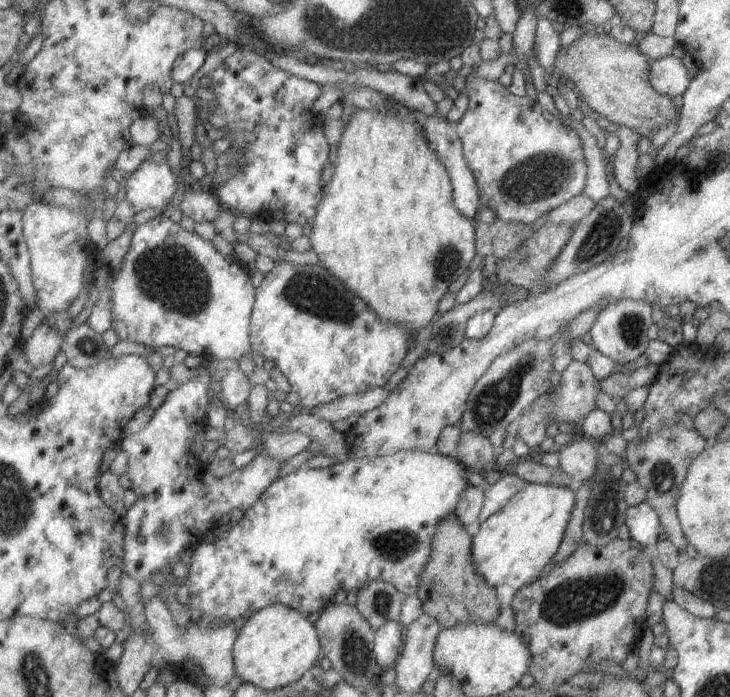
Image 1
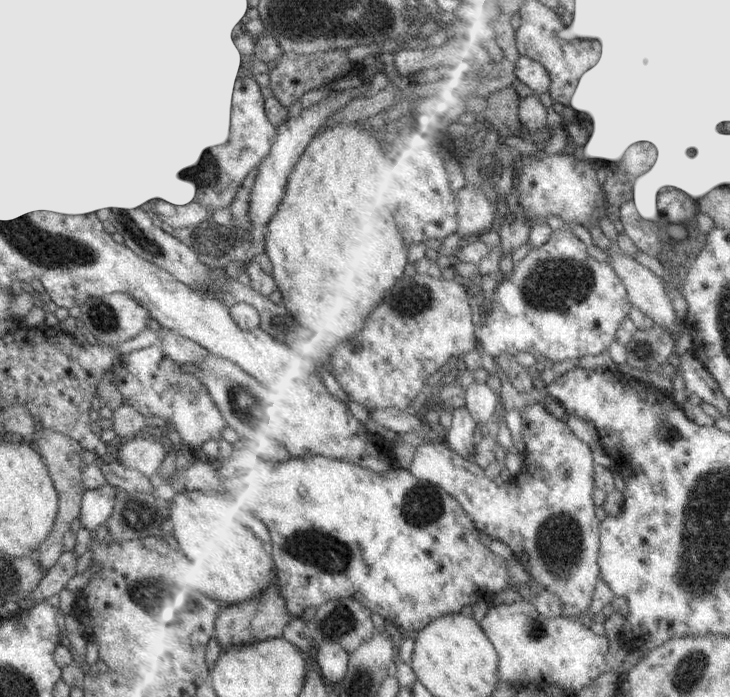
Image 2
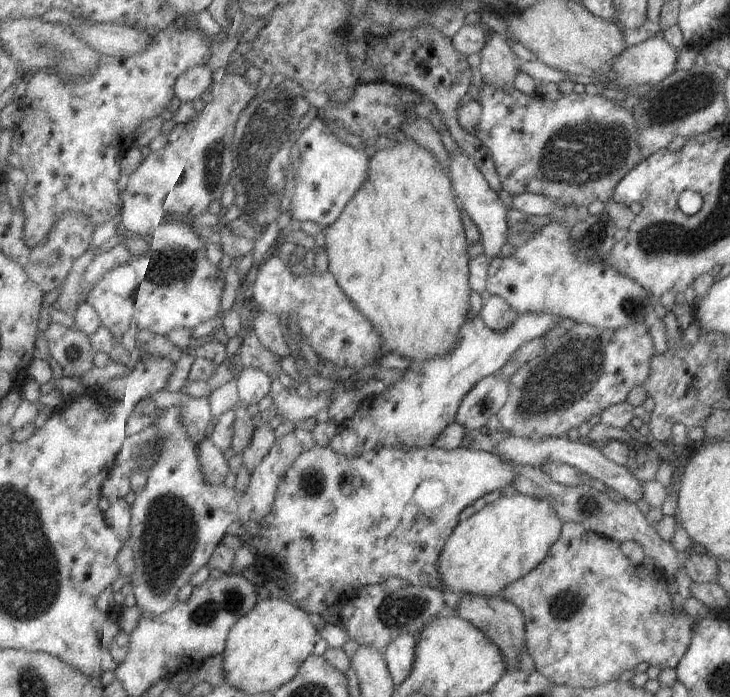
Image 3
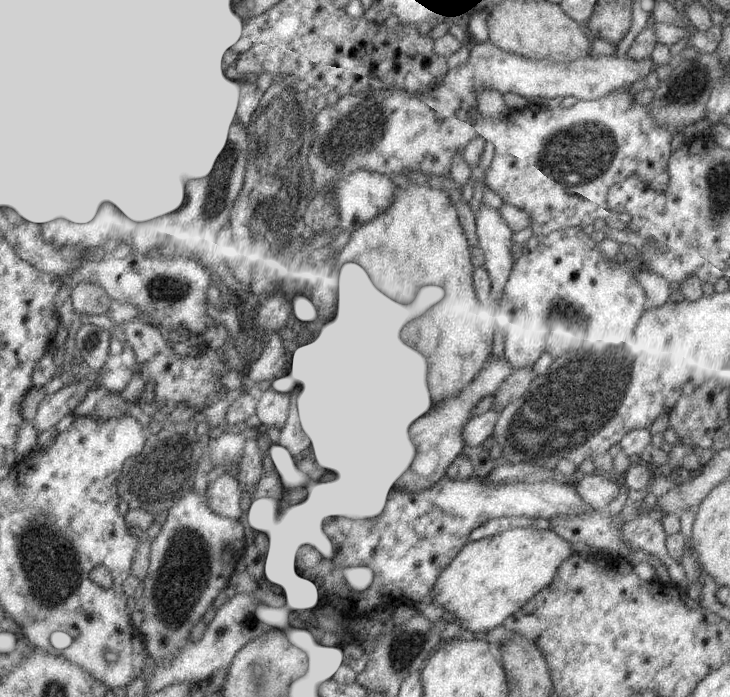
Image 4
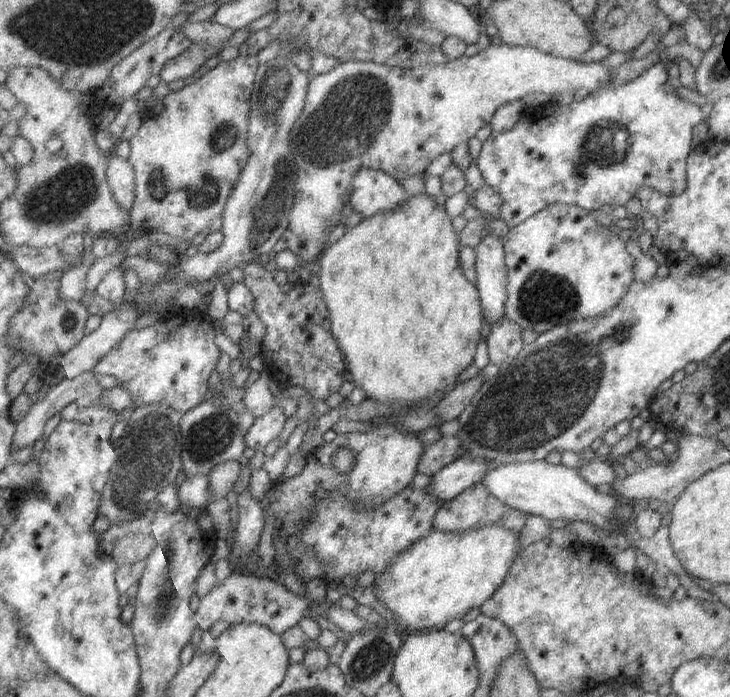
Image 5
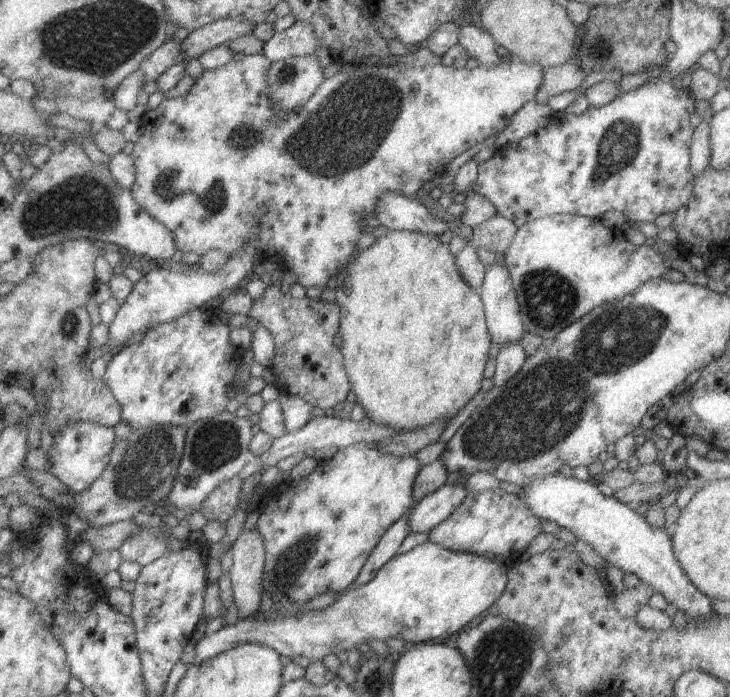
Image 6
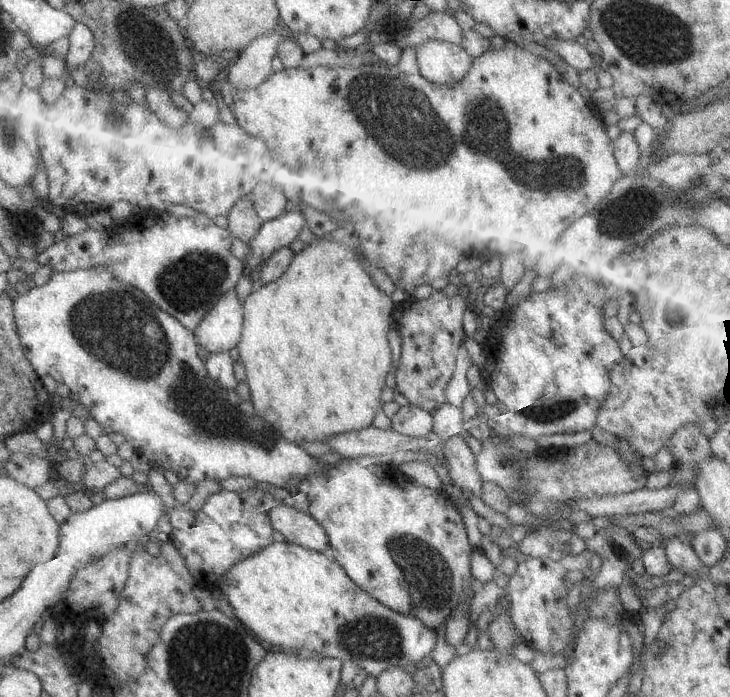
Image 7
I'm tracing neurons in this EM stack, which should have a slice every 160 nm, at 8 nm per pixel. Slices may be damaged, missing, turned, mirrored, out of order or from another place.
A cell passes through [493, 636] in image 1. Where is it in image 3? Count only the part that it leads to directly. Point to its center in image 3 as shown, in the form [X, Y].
[452, 661]

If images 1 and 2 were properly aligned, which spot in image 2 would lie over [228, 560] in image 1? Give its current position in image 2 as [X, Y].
[497, 568]

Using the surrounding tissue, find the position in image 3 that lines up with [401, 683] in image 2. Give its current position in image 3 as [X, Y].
[327, 661]

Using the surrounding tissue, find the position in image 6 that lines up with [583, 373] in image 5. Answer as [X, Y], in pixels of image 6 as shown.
[588, 381]

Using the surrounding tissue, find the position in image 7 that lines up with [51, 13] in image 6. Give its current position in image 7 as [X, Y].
[695, 11]

